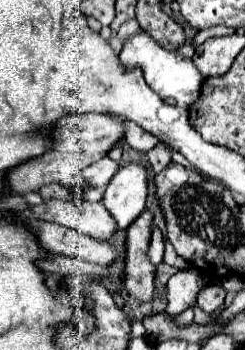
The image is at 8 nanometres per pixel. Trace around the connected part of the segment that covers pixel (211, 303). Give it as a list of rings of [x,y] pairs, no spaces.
[[[204,285],[198,293],[198,307],[206,313],[212,313],[214,309],[218,309],[222,305],[226,297],[226,291],[220,285]]]

